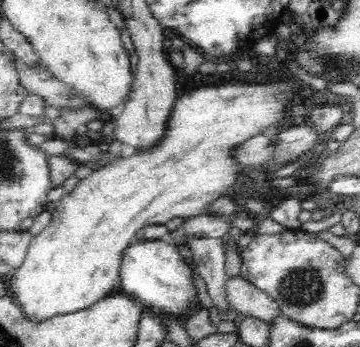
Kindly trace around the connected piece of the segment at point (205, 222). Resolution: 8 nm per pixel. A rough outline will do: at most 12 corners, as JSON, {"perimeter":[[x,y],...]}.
{"perimeter":[[193,216],[173,234],[183,232],[221,240],[233,228],[233,216]]}

